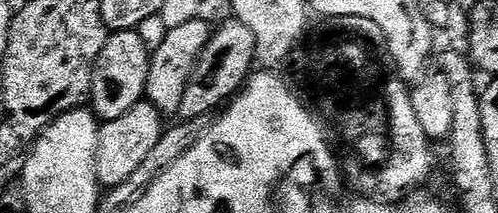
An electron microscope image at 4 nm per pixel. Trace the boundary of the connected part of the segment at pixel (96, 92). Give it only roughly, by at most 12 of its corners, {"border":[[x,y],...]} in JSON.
{"border":[[108,34],[89,96],[103,121],[144,102],[151,51]]}

